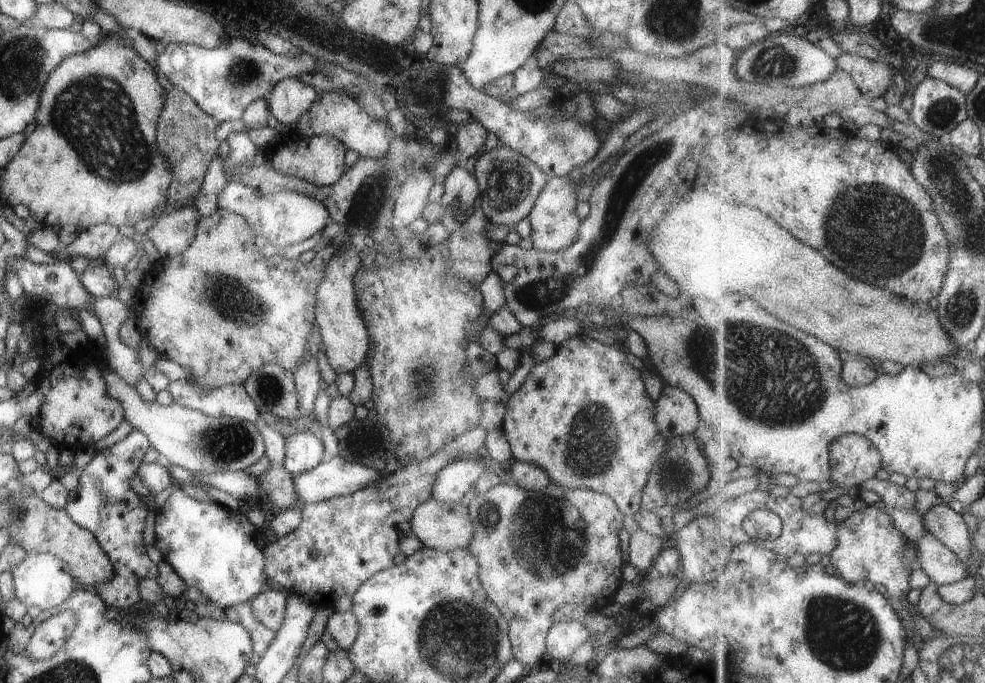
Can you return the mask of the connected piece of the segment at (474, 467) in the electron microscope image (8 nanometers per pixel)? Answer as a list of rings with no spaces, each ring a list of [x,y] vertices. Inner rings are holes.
[[[461,458],[449,462],[437,472],[431,490],[431,499],[444,503],[459,501],[469,490],[469,486],[481,476],[481,472],[483,472],[483,464],[479,460]]]

